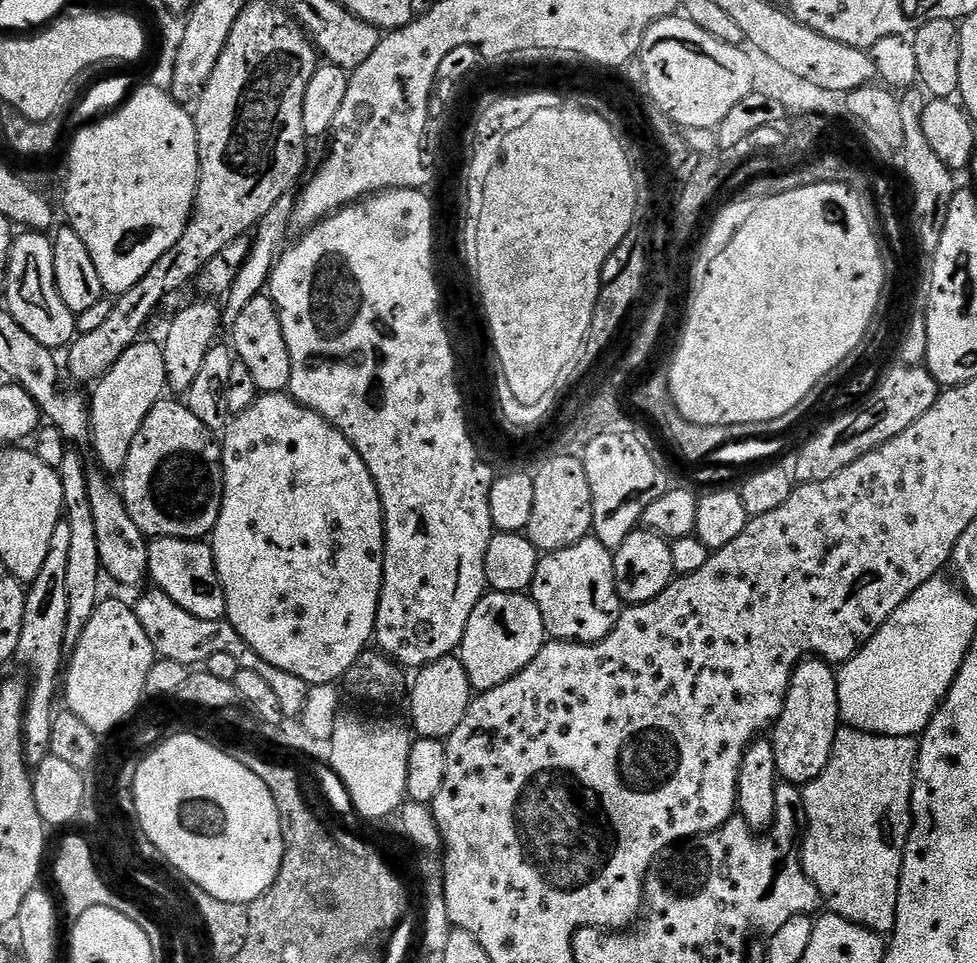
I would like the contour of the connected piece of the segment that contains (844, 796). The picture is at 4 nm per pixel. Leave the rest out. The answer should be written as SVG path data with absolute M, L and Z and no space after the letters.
M841 727L836 734L836 741L832 747L832 757L822 774L808 784L803 785L804 818L806 831L802 836L802 855L804 857L804 873L814 882L820 891L821 901L826 905L827 911L834 916L841 916L858 926L870 929L871 932L891 934L896 928L896 915L898 914L898 890L902 878L904 865L904 844L902 834L912 830L912 787L916 784L916 763L920 757L920 741L915 736L879 736L873 732L863 732L857 728Z

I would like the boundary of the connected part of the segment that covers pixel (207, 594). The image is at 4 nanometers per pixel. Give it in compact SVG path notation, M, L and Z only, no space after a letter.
M165 536L153 539L148 546L148 576L159 591L178 602L182 610L190 610L194 618L225 619L228 607L224 587L218 578L214 554L207 543Z

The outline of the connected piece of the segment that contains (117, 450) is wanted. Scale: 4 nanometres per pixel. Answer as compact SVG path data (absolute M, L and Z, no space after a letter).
M147 338L132 344L114 362L111 370L95 381L96 388L90 395L90 411L92 414L91 447L96 447L99 467L109 474L120 474L124 471L124 463L130 454L130 442L134 442L134 434L142 430L142 422L146 422L146 414L154 410L159 400L165 399L166 358L163 347L159 343L151 344Z

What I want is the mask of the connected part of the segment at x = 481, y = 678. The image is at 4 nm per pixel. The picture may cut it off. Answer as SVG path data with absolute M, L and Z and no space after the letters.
M485 591L483 598L474 606L474 614L470 614L470 622L466 622L466 634L462 638L458 649L458 658L466 670L466 678L470 678L473 689L477 693L494 690L494 686L502 686L510 678L514 678L542 650L546 642L546 633L542 614L538 614L538 606L531 595L523 592L494 592Z

